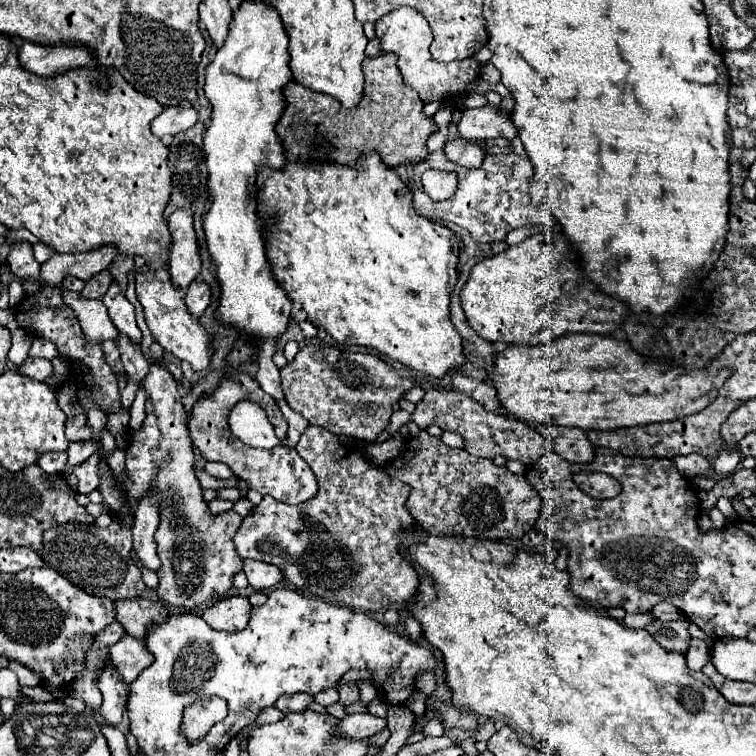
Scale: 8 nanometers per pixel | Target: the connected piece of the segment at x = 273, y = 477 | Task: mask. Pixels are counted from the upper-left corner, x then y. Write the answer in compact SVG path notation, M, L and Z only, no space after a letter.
M226 373L222 379L220 379L220 385L212 391L212 393L206 393L206 397L198 399L190 411L190 417L188 417L188 429L190 429L190 437L194 441L194 447L202 453L204 459L208 461L222 461L226 463L234 475L238 479L244 479L250 483L250 487L262 495L272 495L274 499L282 501L282 503L288 503L288 505L300 505L304 501L308 501L310 497L316 495L318 491L318 485L316 485L316 477L312 473L312 469L308 467L308 463L292 449L292 447L284 447L284 445L278 445L270 451L266 449L252 449L248 445L244 445L242 441L238 441L230 427L228 427L228 415L230 415L230 409L240 401L240 399L254 399L268 415L270 423L274 425L274 431L280 439L286 437L288 433L288 423L282 415L282 411L278 409L276 401L262 391L262 387L248 375L248 373Z

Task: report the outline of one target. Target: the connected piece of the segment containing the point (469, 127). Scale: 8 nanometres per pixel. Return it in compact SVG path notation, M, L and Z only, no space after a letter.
M484 105L478 109L464 109L462 119L458 123L458 131L464 139L478 139L478 141L494 137L514 139L518 135L512 117L492 105Z

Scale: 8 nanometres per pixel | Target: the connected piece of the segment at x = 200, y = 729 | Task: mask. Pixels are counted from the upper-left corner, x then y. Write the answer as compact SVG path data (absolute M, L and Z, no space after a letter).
M202 697L200 701L194 701L184 709L184 721L182 729L186 737L196 743L200 737L206 735L206 731L222 721L228 713L227 703L220 697Z

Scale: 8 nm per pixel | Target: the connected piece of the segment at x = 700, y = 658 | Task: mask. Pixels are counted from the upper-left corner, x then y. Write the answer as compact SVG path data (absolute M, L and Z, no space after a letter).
M692 639L690 641L690 651L686 653L686 661L688 661L688 667L692 671L700 671L706 661L710 659L710 649L708 645L702 641L702 639Z

